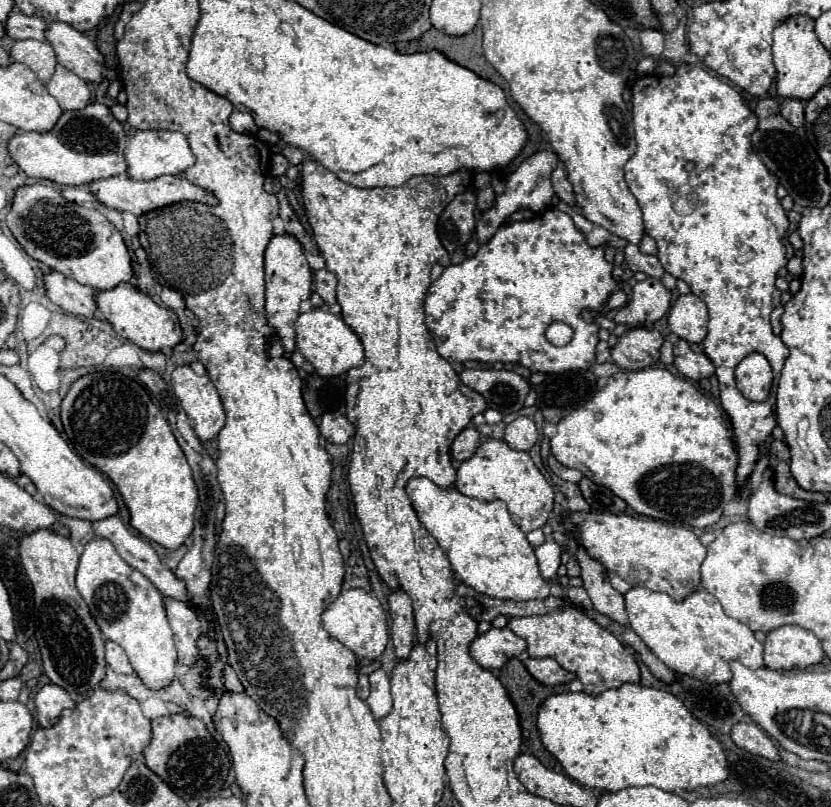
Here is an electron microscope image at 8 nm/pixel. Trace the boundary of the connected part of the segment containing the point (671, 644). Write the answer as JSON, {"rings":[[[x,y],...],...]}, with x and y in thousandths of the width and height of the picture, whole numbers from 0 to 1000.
{"rings":[[[765,726],[751,736],[751,743],[758,778],[813,835],[826,835],[852,848],[869,848],[881,840],[878,818],[890,818],[900,828],[919,825],[919,805],[907,783],[898,773],[874,763],[866,746],[850,731],[835,731],[821,746],[813,746],[799,734]]]}

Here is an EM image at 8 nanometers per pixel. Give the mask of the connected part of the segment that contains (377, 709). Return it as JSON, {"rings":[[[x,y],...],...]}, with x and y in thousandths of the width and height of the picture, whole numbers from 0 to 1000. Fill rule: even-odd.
{"rings":[[[460,828],[450,830],[445,838],[445,862],[440,865],[440,872],[445,875],[448,885],[452,890],[465,887],[472,880],[472,862],[469,862],[469,843]]]}

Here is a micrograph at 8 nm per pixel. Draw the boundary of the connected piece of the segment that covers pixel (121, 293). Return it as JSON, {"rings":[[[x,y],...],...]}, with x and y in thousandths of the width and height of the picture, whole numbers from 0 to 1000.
{"rings":[[[144,352],[135,359],[118,359],[116,362],[116,379],[123,392],[135,401],[142,416],[161,424],[164,429],[178,436],[193,436],[195,431],[207,431],[219,424],[219,409],[214,401],[214,392],[197,379],[190,379],[181,367],[171,364],[159,352]]]}

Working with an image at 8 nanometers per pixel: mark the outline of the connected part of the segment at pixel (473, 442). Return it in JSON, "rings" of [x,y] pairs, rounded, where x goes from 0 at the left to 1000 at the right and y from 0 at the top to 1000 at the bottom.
{"rings":[[[568,528],[558,530],[558,533],[546,543],[546,548],[544,548],[544,553],[542,553],[542,565],[544,565],[546,577],[551,577],[554,572],[563,570],[563,568],[573,560],[575,550],[578,550],[578,535],[570,533]]]}

